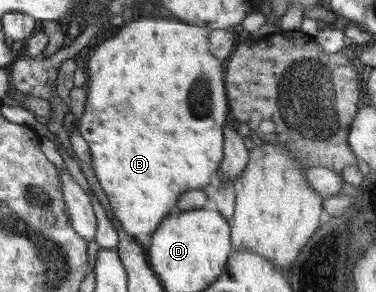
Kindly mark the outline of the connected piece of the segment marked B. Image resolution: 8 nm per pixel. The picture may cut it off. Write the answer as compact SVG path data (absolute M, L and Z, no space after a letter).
M143 16L139 20L127 22L117 30L115 36L107 38L105 42L99 44L99 48L94 50L87 72L89 72L89 84L86 84L85 112L75 122L72 128L88 144L91 150L90 164L93 172L99 181L99 186L103 188L109 204L113 210L114 217L121 224L121 228L133 238L137 234L153 234L161 221L169 214L174 212L177 199L186 190L197 190L207 186L213 178L213 174L219 173L220 162L223 158L223 126L229 114L228 98L225 90L224 63L215 58L210 51L209 34L210 30L201 26L194 26L179 22L175 18L151 18Z

